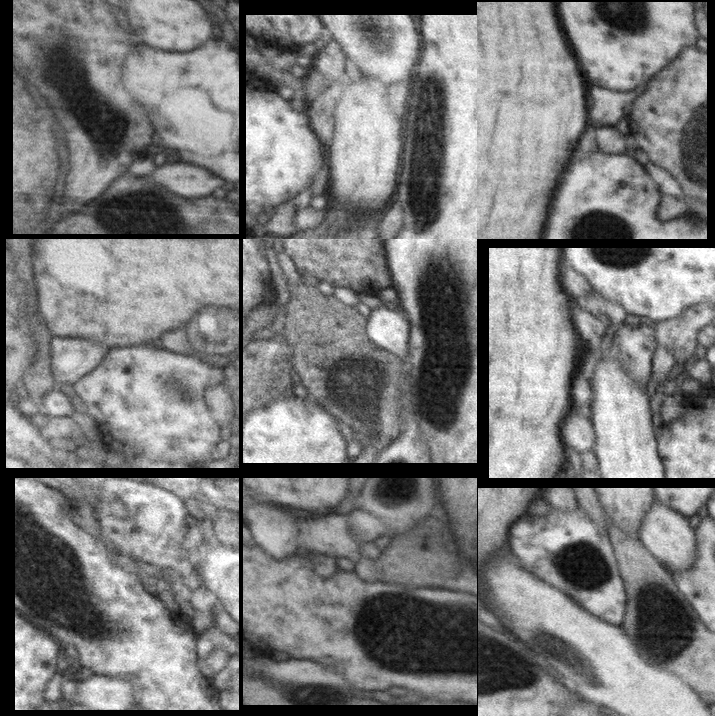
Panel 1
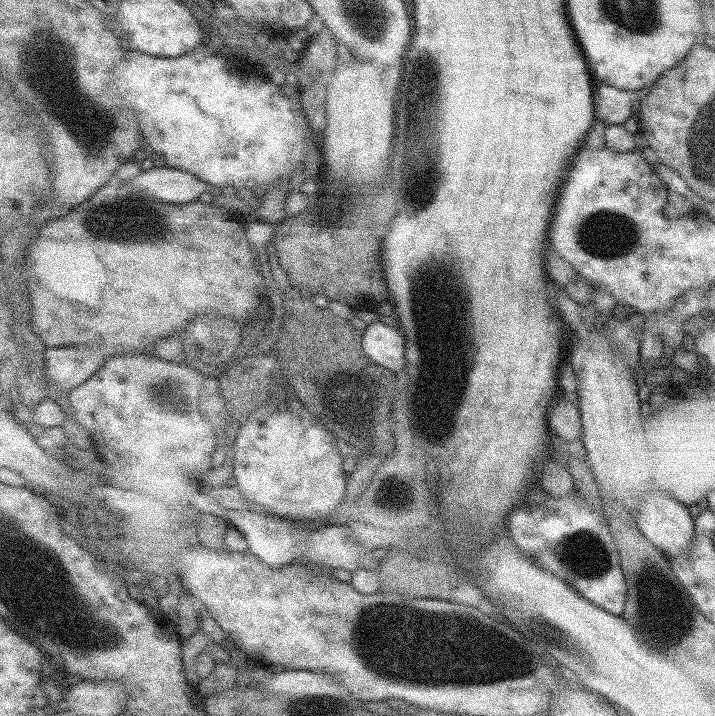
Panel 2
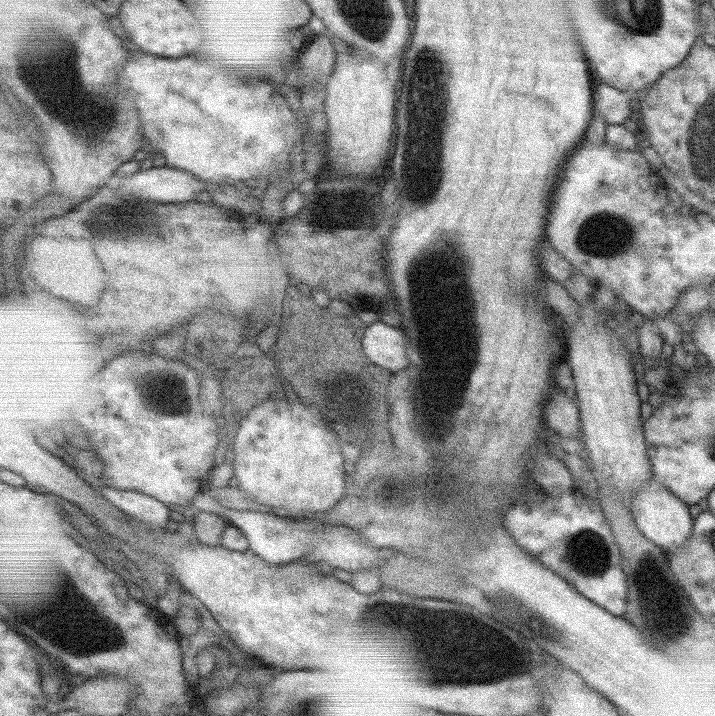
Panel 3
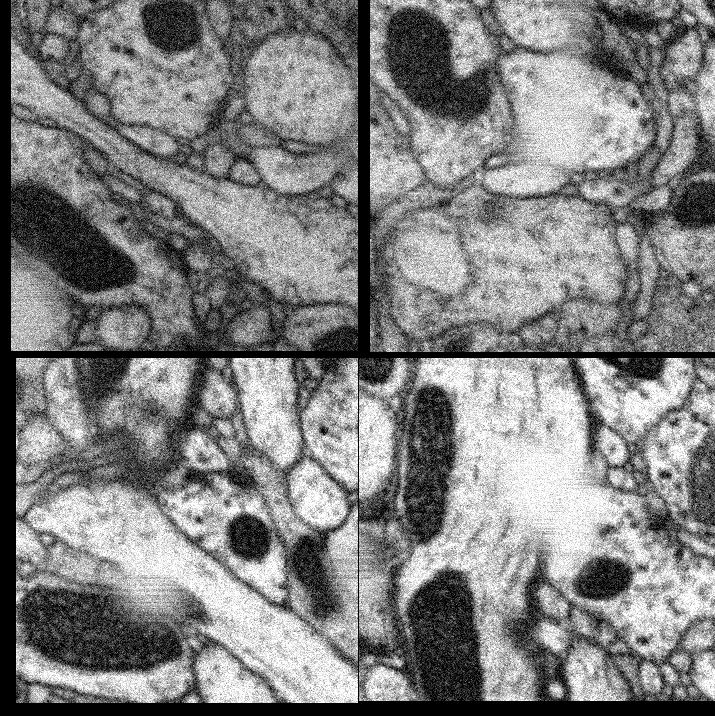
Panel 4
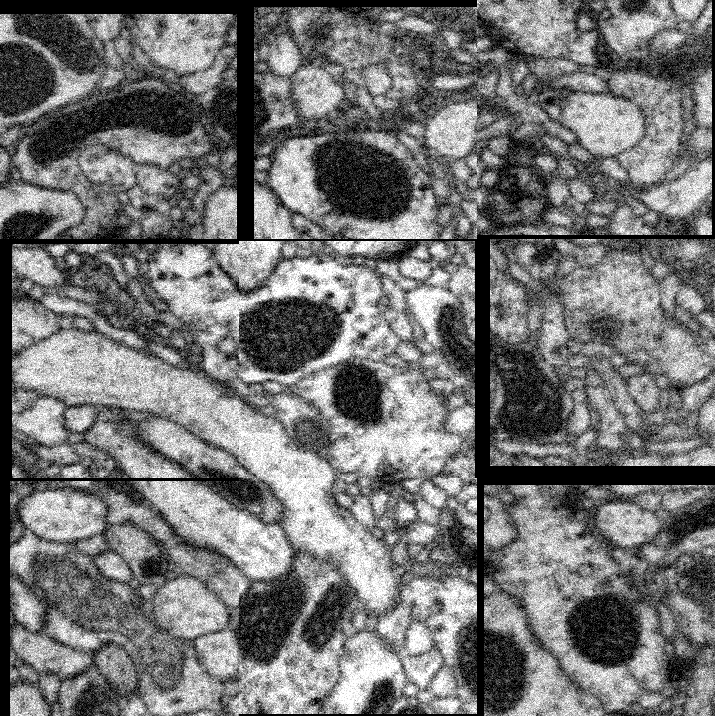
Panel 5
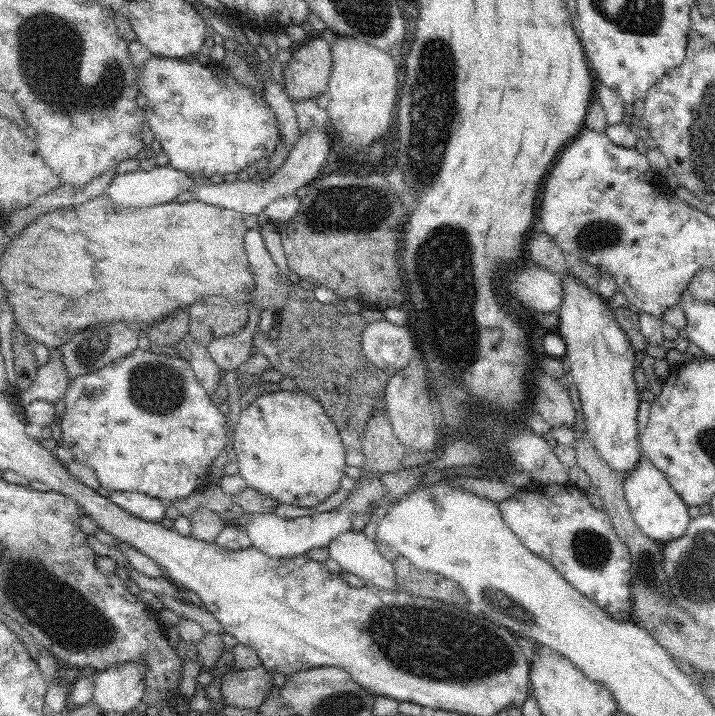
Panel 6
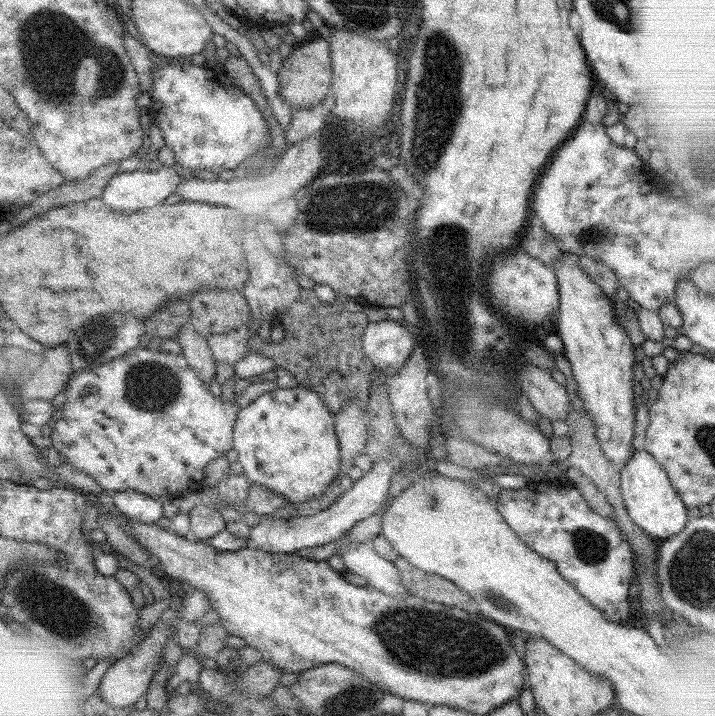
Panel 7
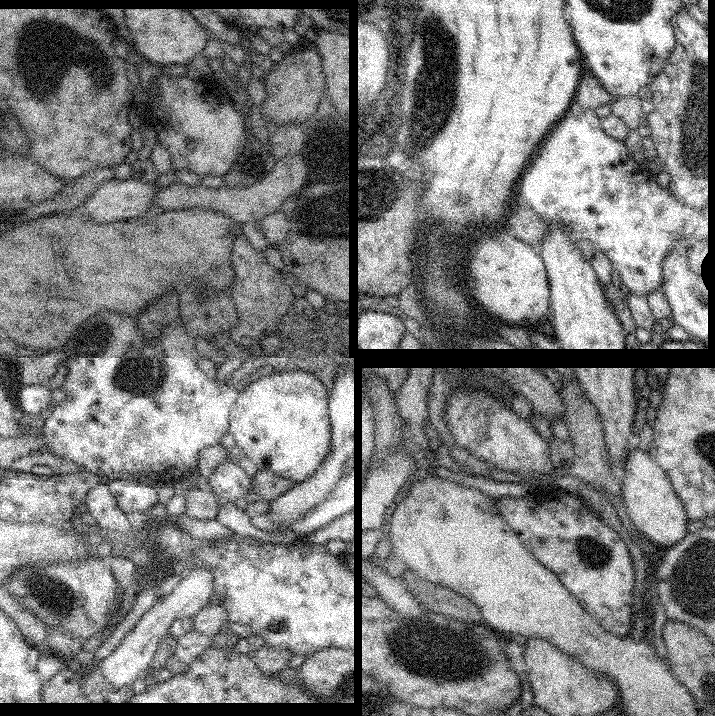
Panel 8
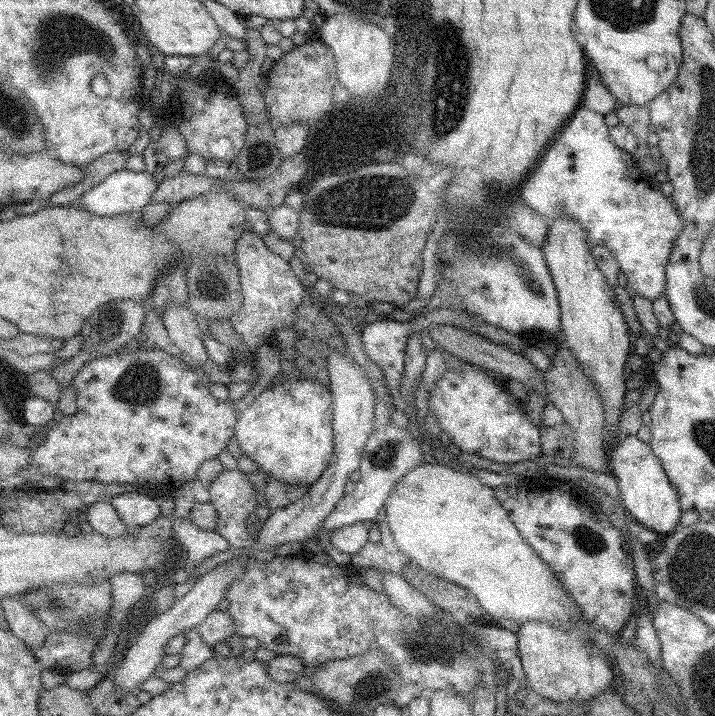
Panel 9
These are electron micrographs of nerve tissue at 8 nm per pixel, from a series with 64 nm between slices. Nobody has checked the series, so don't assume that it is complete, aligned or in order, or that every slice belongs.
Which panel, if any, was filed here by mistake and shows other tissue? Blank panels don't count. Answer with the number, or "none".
5

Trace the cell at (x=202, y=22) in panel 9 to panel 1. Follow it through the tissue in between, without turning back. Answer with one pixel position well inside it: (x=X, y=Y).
(x=167, y=18)

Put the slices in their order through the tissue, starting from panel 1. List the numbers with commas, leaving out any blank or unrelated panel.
1, 2, 3, 4, 6, 7, 8, 9

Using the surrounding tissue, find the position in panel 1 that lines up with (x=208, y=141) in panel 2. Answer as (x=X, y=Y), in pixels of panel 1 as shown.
(x=221, y=135)

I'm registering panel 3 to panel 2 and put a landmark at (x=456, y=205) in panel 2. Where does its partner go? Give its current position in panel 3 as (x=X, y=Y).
(x=456, y=205)

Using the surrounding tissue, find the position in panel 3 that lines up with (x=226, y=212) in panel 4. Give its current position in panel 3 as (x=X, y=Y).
(x=215, y=577)

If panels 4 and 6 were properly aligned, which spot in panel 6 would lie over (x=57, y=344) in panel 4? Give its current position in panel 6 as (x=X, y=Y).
(x=46, y=709)

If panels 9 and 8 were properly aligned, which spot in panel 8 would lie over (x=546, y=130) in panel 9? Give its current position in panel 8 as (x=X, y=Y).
(x=538, y=121)

